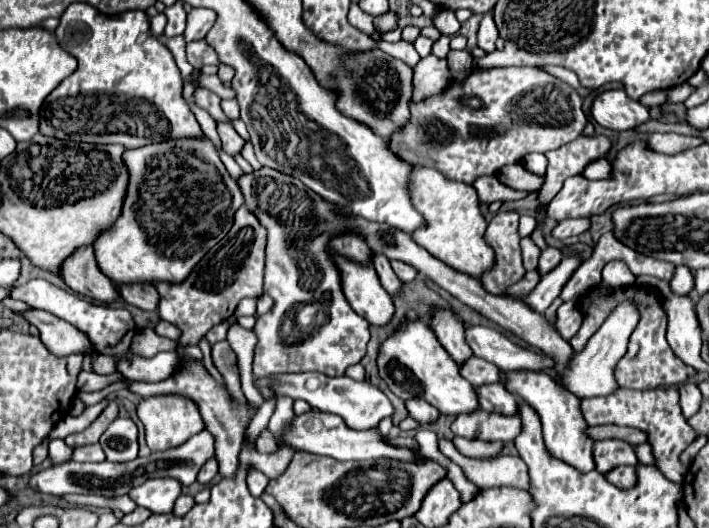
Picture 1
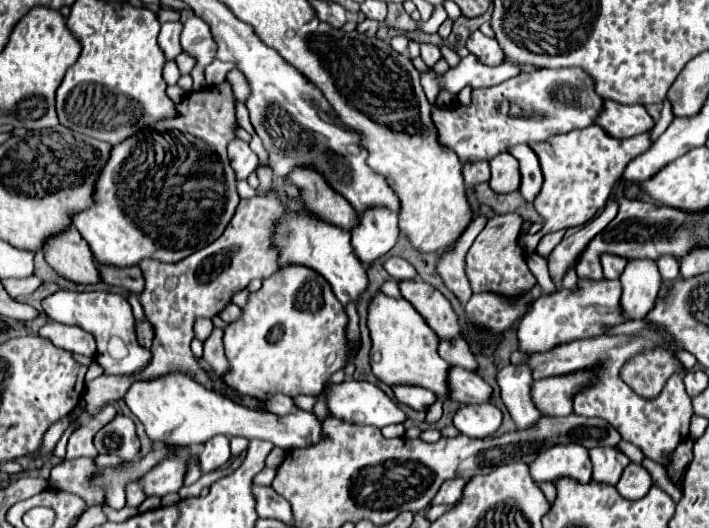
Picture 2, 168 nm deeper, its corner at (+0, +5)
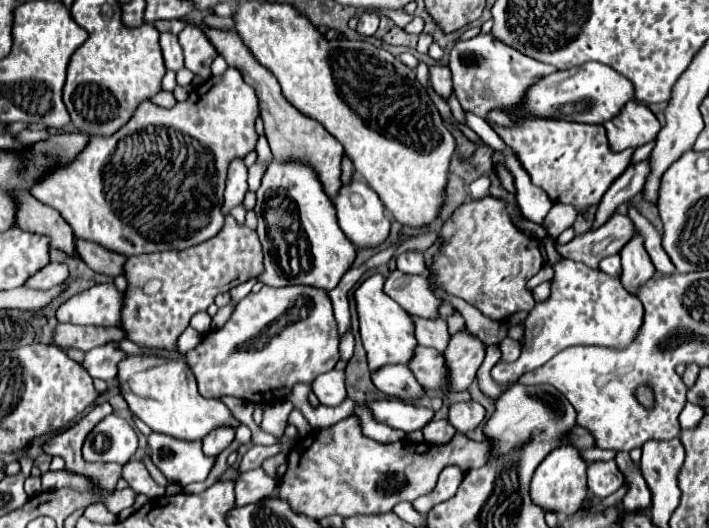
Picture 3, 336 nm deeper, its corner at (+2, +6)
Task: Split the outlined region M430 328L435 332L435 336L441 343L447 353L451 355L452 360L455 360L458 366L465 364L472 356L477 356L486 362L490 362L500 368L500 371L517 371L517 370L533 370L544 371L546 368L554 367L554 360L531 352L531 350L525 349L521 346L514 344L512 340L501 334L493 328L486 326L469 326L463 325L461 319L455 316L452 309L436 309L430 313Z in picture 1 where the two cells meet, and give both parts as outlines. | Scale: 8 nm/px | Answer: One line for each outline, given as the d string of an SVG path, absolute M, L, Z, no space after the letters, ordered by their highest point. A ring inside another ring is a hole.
M436 309L430 313L430 328L447 353L451 355L458 366L465 364L472 358L473 351L467 345L464 336L464 325L455 316L452 309Z
M464 325L464 336L465 341L467 341L467 345L470 346L474 356L498 366L500 371L544 371L546 368L551 369L554 367L554 360L551 360L551 358L542 354L537 354L536 352L531 352L531 350L521 346L517 346L517 344L514 344L508 337L505 337L505 335L497 330L493 330L493 328L480 325Z

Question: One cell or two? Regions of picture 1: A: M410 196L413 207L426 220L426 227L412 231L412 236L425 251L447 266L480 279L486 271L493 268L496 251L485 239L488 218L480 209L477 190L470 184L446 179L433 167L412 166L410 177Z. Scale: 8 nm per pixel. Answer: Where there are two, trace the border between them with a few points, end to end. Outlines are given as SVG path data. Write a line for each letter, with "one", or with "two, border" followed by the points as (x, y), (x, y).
A: one

